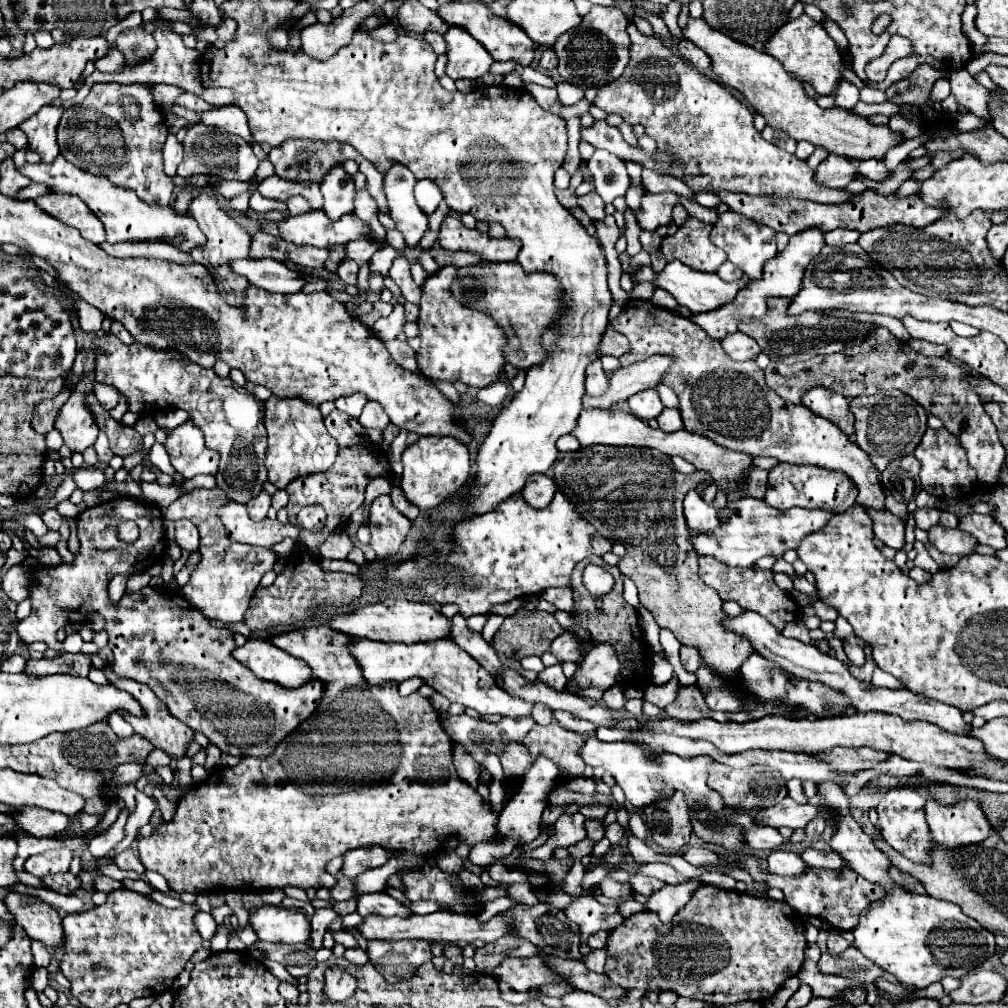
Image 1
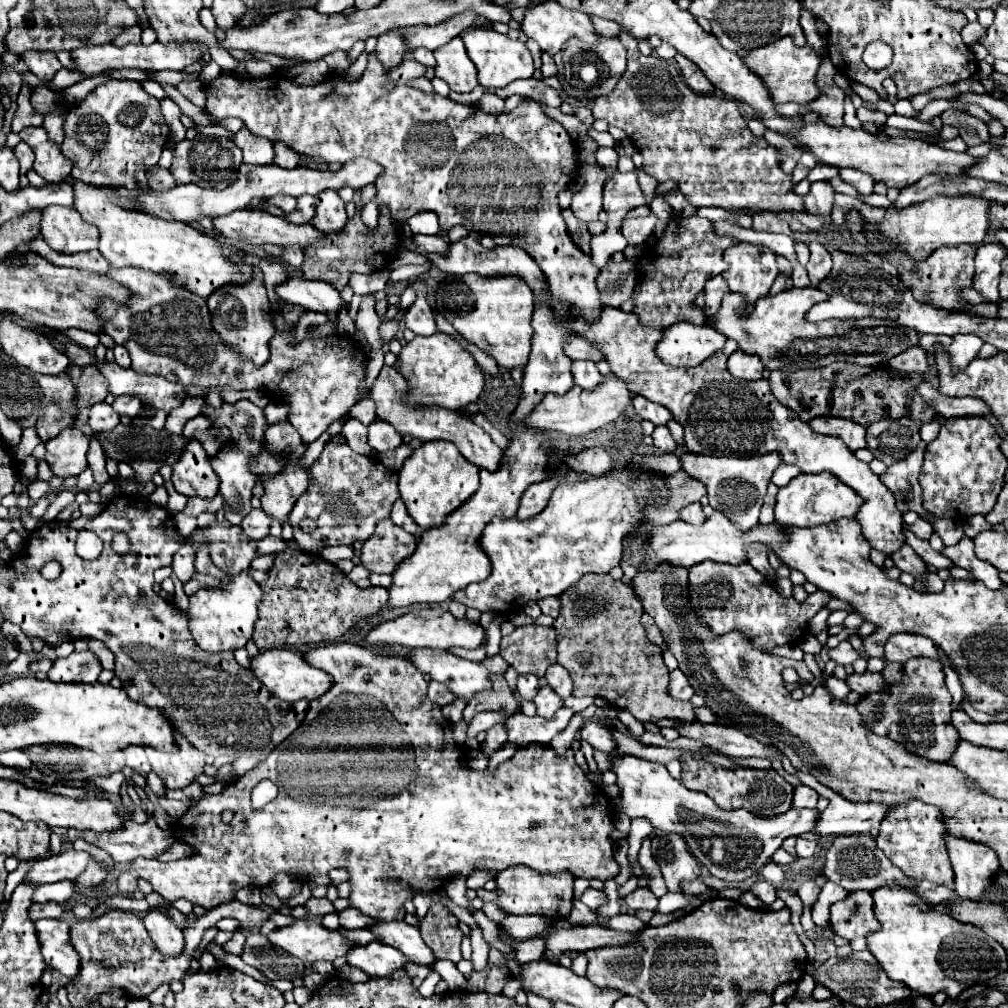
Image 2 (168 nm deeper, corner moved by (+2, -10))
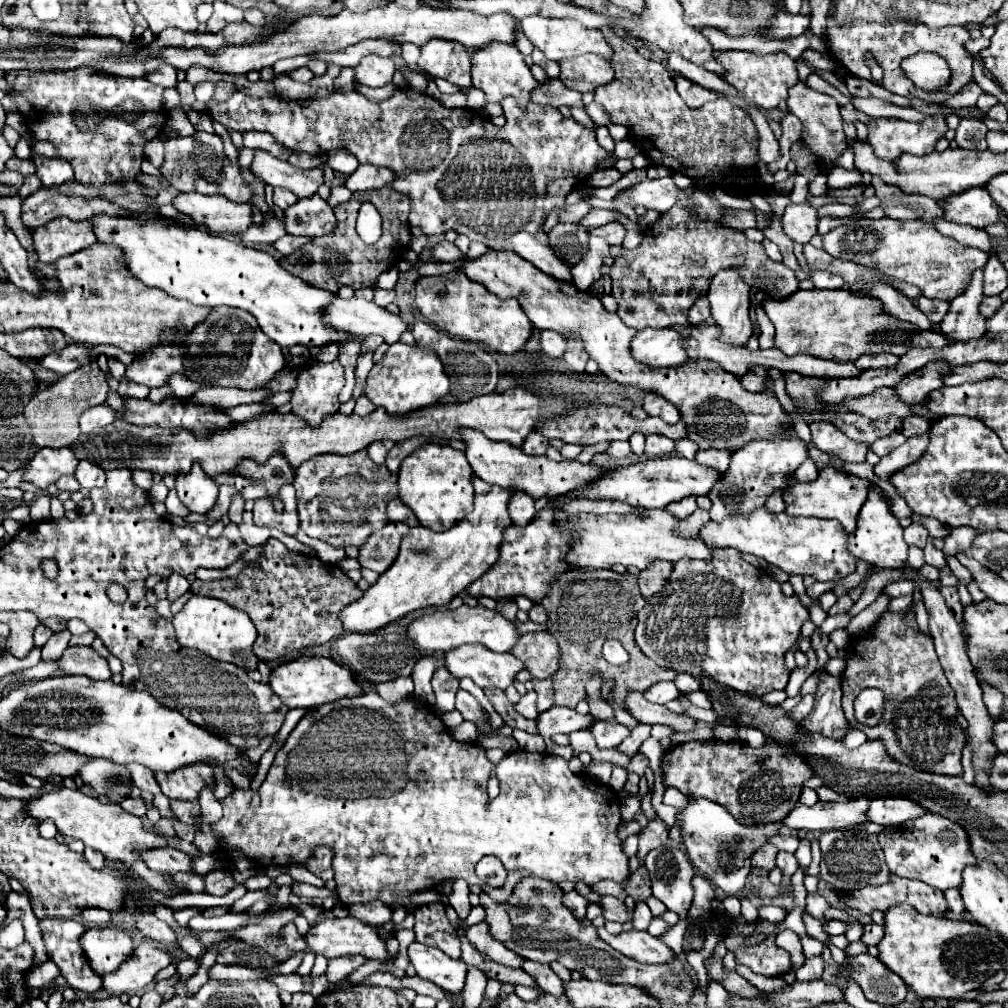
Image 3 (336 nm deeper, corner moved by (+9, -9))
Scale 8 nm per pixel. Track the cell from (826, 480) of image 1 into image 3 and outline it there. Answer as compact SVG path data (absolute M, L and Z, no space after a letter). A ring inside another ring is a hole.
M824 468L814 482L798 482L798 484L790 486L788 490L784 490L784 502L788 506L786 514L792 514L792 516L816 516L816 518L836 518L844 526L844 530L848 534L852 534L856 530L858 514L860 514L862 504L868 498L870 488L878 490L888 506L892 504L890 498L882 492L882 488L876 486L872 480L852 476L852 474L846 474L842 470L836 470L836 468Z

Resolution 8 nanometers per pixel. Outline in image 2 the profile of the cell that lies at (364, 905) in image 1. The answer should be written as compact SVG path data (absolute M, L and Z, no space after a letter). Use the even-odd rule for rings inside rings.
M377 919L371 929L367 927L367 931L371 931L377 939L381 939L383 943L399 949L403 955L407 955L413 963L417 965L433 965L435 957L433 951L423 943L421 933L417 927L407 925L405 921L381 921Z

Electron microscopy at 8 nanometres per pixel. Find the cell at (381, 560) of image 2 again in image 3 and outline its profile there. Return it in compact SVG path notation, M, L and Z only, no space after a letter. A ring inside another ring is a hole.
M386 524L382 530L376 530L368 542L360 548L358 562L364 568L376 570L382 574L396 560L400 550L400 540L408 532L406 524Z

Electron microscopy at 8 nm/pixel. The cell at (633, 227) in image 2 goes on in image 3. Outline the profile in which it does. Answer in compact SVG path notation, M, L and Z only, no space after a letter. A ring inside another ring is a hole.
M612 222L612 224L606 224L606 226L600 226L600 228L592 228L588 234L596 234L596 236L602 236L610 246L620 246L622 240L624 240L624 226L618 224L618 222Z

